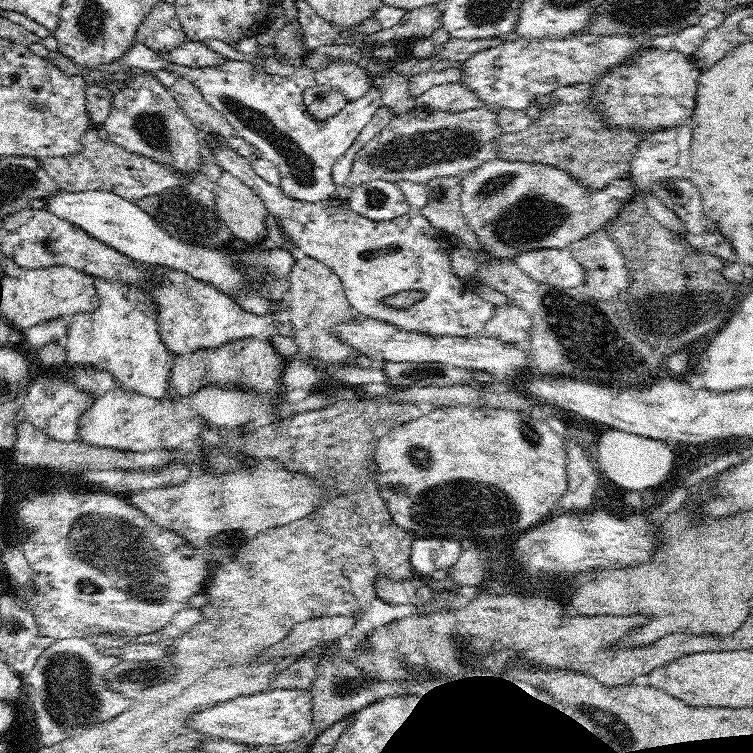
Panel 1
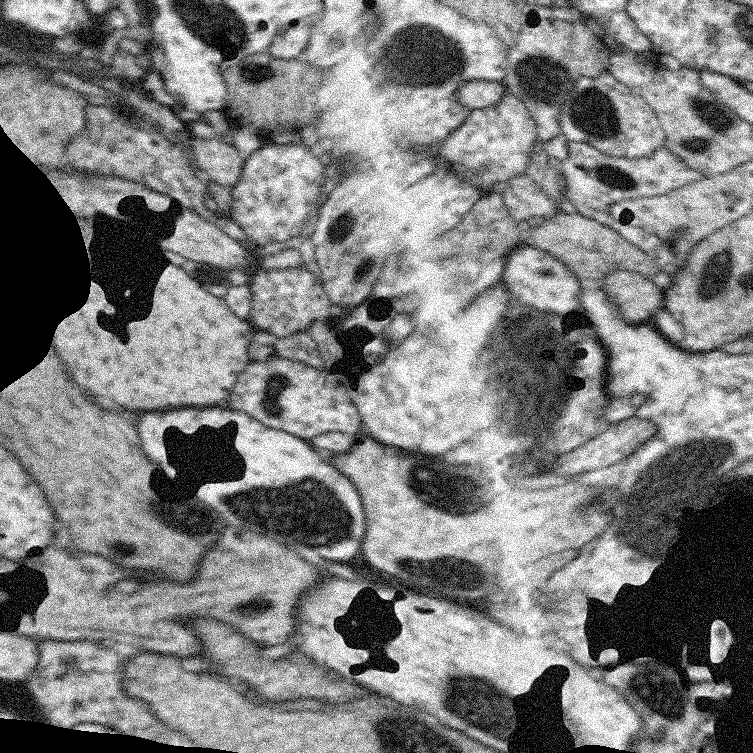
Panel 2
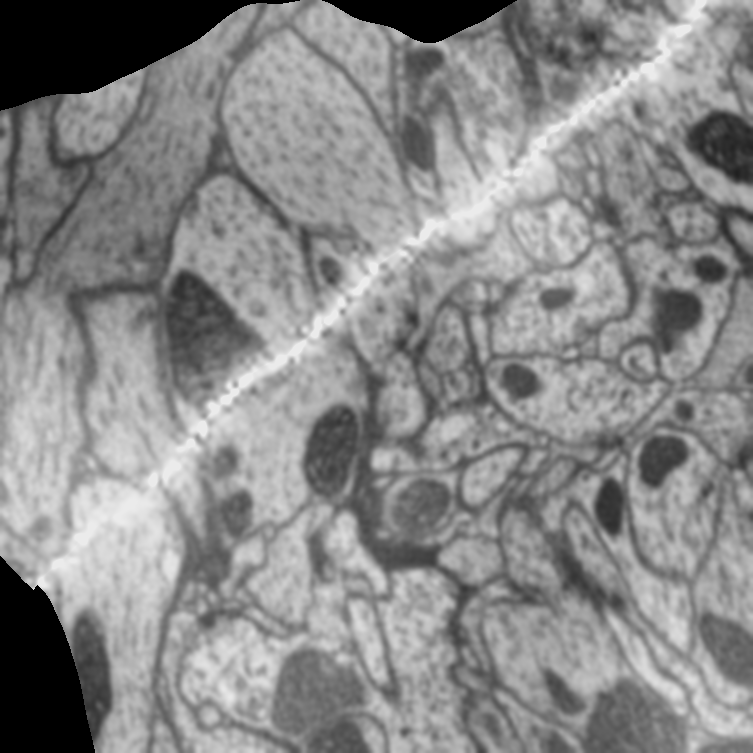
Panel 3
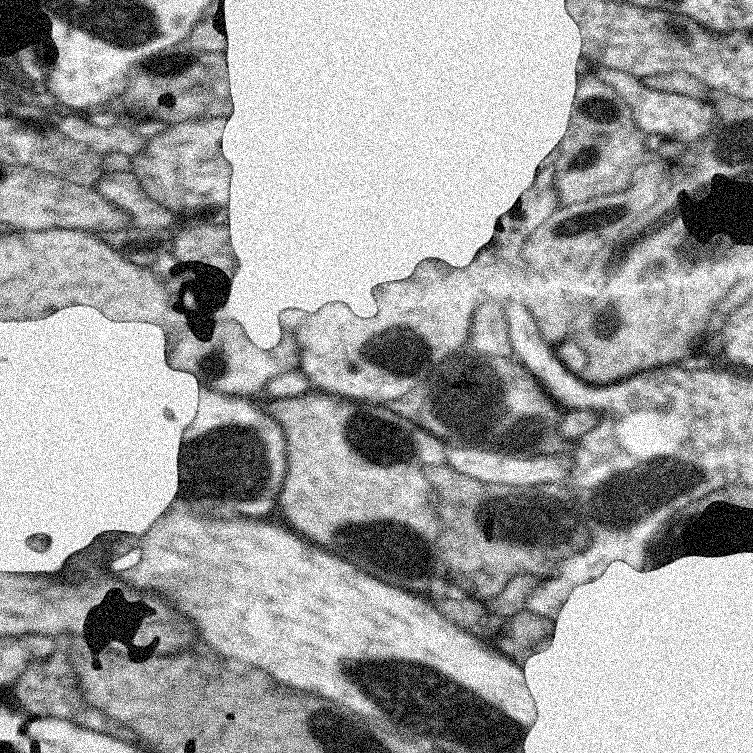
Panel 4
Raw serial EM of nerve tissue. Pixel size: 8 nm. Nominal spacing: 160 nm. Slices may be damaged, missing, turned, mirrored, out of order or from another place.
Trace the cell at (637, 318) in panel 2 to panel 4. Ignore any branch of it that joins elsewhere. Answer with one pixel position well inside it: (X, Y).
(552, 310)

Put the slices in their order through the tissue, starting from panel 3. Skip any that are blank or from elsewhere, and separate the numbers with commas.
3, 2, 4, 1

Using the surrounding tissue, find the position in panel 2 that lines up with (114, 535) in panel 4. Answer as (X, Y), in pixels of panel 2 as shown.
(191, 549)

